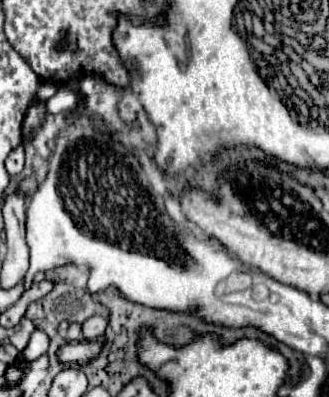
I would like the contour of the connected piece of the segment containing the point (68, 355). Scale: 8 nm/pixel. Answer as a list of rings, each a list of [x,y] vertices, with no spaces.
[[[99,338],[97,340],[89,340],[85,344],[65,344],[59,350],[59,360],[61,362],[87,362],[87,358],[91,358],[91,354],[95,354],[95,350],[99,350]]]

